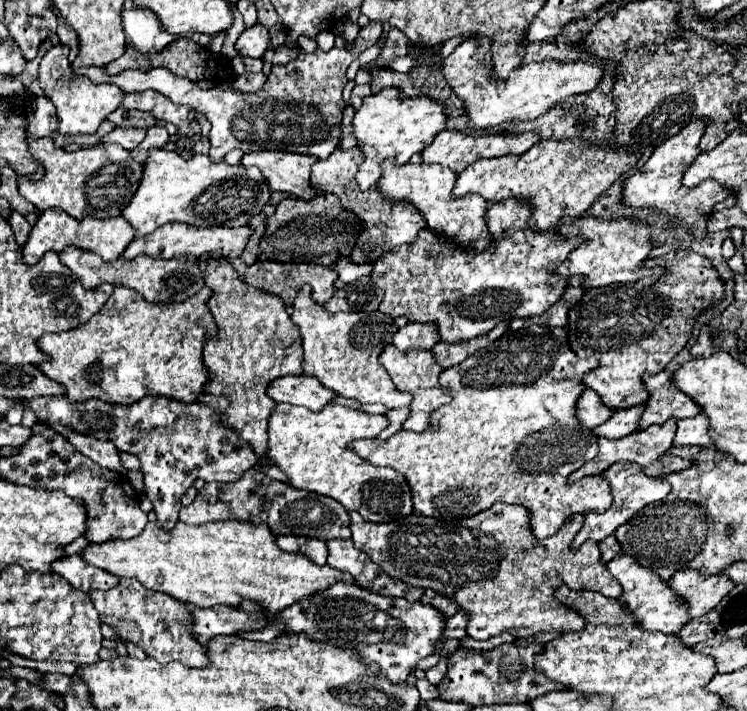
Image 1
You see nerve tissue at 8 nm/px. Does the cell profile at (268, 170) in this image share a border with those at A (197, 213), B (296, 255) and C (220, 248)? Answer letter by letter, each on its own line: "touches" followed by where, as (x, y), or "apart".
A: touches (260, 171)
B: touches (304, 199)
C: apart

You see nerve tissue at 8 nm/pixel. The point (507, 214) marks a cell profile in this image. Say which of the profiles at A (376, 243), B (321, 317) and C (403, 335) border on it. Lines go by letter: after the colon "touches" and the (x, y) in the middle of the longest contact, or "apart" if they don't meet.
A: touches (400, 244)
B: touches (386, 313)
C: touches (428, 323)

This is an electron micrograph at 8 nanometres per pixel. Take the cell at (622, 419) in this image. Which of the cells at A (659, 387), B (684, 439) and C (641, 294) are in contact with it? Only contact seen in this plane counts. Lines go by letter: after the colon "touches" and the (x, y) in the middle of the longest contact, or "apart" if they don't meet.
A: touches (641, 415)
B: apart
C: touches (629, 407)

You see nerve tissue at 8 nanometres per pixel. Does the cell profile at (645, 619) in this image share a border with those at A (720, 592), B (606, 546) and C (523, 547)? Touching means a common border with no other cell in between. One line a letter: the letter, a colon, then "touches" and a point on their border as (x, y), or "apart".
A: touches (680, 597)
B: touches (613, 557)
C: touches (615, 578)

